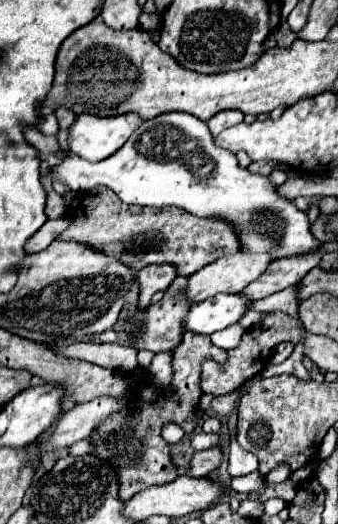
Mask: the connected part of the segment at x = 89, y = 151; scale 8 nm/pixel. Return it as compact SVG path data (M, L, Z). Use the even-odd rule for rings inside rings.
M137 114L111 118L77 116L75 124L69 128L69 148L89 162L99 162L115 154L141 124L143 120Z

